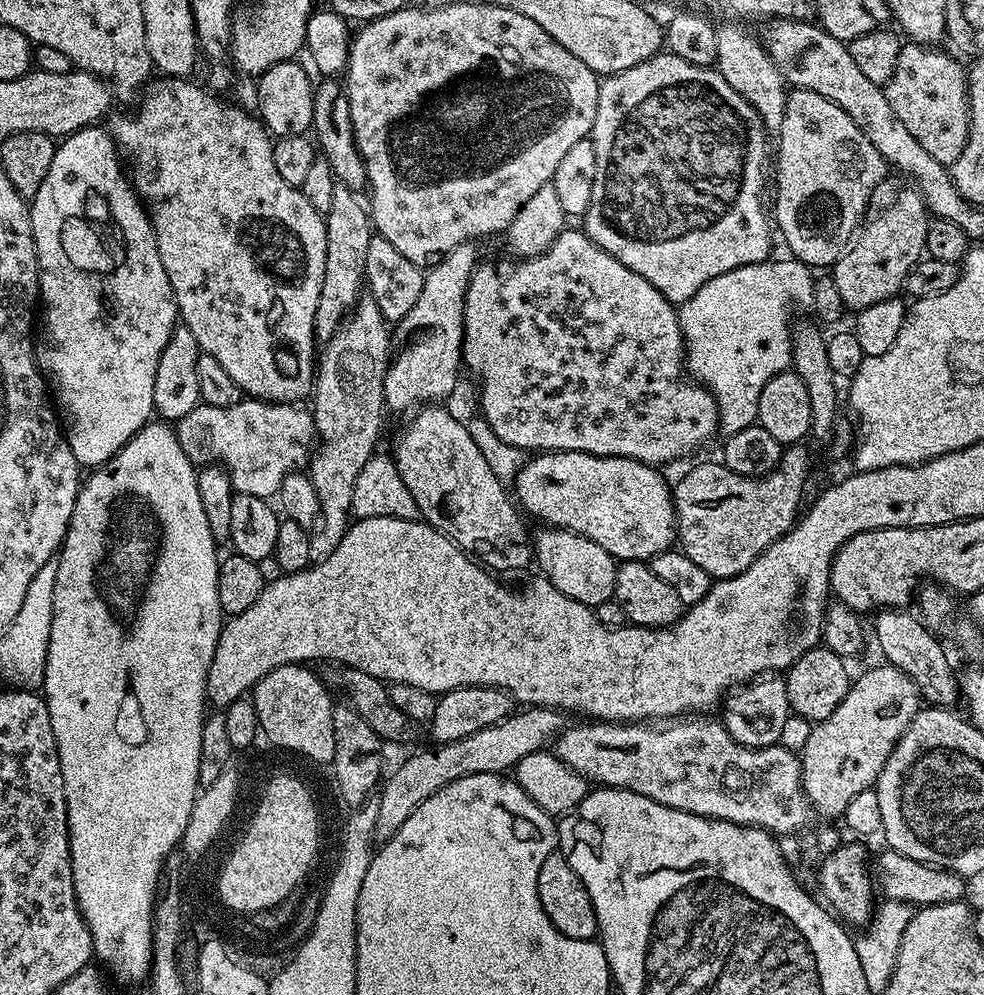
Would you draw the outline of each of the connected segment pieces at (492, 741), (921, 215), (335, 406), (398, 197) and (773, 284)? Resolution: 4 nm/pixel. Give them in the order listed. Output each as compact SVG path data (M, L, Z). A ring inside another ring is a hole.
M528 706L494 726L483 728L474 734L466 734L466 738L436 744L425 752L416 752L413 756L406 757L392 773L387 773L386 779L379 787L380 800L375 801L375 839L380 842L389 840L398 830L398 826L402 826L402 822L406 822L406 818L410 818L410 814L414 814L414 810L418 810L418 806L422 806L422 802L430 798L430 794L438 794L442 786L450 786L450 782L466 778L470 774L507 773L515 769L518 761L526 758L526 754L547 749L564 731L564 720L565 713L559 708Z
M905 186L885 208L874 212L859 229L860 244L853 243L830 268L834 286L838 286L840 301L848 310L859 310L895 297L905 287L905 280L912 268L925 255L930 213L915 188Z
M364 294L357 300L347 323L323 345L314 381L314 399L310 404L318 445L315 454L309 461L308 475L315 493L318 494L320 506L320 519L313 525L312 531L309 533L311 538L310 556L313 564L321 564L337 549L338 542L343 538L350 523L356 478L377 449L375 446L382 428L382 416L386 414L384 379L388 373L390 353L393 351L392 340L394 341L394 336L390 331L389 321L384 319L382 310L378 310L374 298L369 294Z
M490 2L444 4L441 8L432 9L409 6L380 16L377 20L369 20L361 28L364 29L357 36L355 33L350 40L346 87L350 102L350 122L354 126L356 145L368 174L366 192L370 197L372 227L421 270L427 269L460 244L480 242L483 236L496 236L499 232L500 235L507 233L518 210L530 204L530 198L538 194L542 186L552 182L558 170L558 162L562 162L570 146L574 146L574 142L587 140L592 135L600 93L597 73L592 72L590 66L582 62L582 58L574 58L574 54L570 54L566 46L554 42L554 38L550 38L550 34L546 34L546 30L542 30L538 22L526 18L526 14L518 14Z
M769 258L760 264L743 264L718 278L710 278L698 291L679 305L680 329L684 335L686 353L686 372L698 384L703 384L716 400L720 411L719 431L731 434L746 430L746 426L757 423L758 398L762 386L770 382L780 372L792 366L792 338L788 311L795 304L811 305L816 289L817 277L809 265L801 260Z

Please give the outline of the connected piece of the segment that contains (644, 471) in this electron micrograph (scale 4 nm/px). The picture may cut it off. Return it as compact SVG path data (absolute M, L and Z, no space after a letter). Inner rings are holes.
M542 452L533 455L516 475L514 496L525 513L528 511L530 515L544 520L540 522L545 525L569 528L579 536L590 538L590 542L598 542L598 546L602 546L602 550L606 550L618 562L648 562L652 557L669 551L678 540L672 488L660 472L663 471L659 467L643 464L634 458L595 456L585 452Z

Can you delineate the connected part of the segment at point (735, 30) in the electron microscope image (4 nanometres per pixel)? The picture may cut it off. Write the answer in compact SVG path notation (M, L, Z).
M720 24L716 30L718 38L718 58L714 65L717 72L742 94L750 106L754 106L756 115L761 121L779 121L784 112L784 106L788 101L789 89L783 74L776 68L776 63L768 56L768 50L759 39L756 40L740 24Z

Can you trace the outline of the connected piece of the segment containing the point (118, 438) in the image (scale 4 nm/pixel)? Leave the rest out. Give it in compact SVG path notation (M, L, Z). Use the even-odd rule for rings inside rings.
M103 127L79 128L78 131L63 137L57 143L54 162L50 162L50 170L46 170L46 178L42 178L42 186L38 186L38 194L30 197L30 211L34 246L40 267L38 304L41 309L44 307L44 325L41 328L39 325L38 343L35 345L40 371L43 372L47 387L54 397L54 404L58 409L59 419L62 421L62 431L68 437L70 450L74 450L74 458L85 469L95 470L110 458L114 458L114 454L118 454L118 450L122 450L122 446L126 446L126 442L130 442L130 438L137 436L145 424L153 419L154 374L162 347L160 332L168 334L177 327L176 299L172 296L170 278L166 278L166 270L158 254L152 221L145 205L136 195L131 179L126 175L126 168L122 163L122 157L112 138L112 133Z

